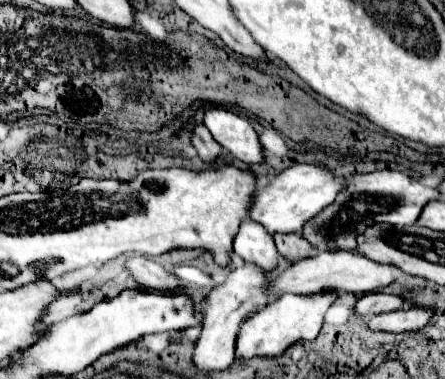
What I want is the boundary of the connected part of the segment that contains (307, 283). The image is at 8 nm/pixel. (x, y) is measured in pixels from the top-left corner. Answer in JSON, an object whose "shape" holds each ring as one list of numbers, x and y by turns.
{"shape":[[337,249,337,251,321,253,311,259,295,261,289,269,277,273,277,277,273,277,273,293,281,297,285,291,287,293,319,293,321,289,343,289,357,293,375,291,379,287,387,287,389,283,393,283,393,269,395,265,375,263,355,251]]}

